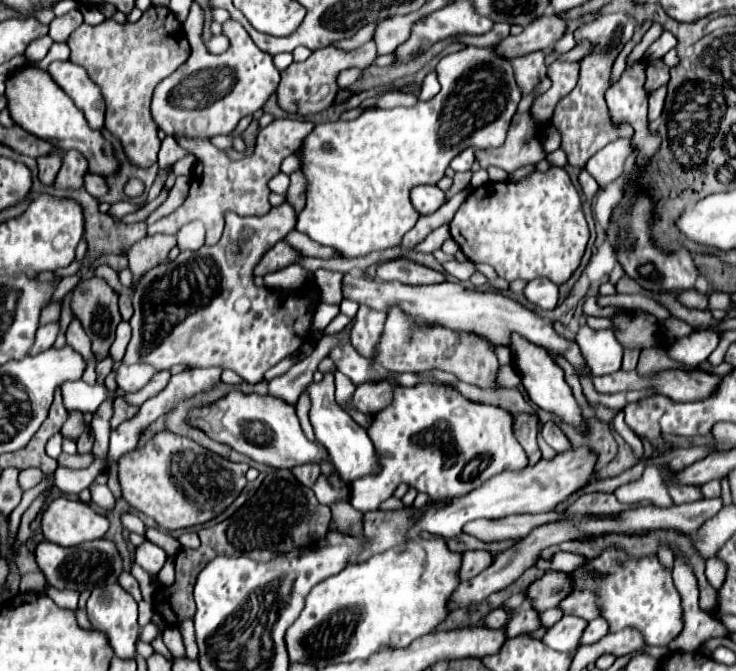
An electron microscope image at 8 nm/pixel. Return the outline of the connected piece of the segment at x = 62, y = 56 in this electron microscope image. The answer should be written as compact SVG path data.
M54 42L54 44L50 46L46 58L40 60L40 62L30 62L30 66L40 68L40 70L46 70L48 64L54 62L54 60L70 60L70 48L68 48L68 44L64 44L64 42Z

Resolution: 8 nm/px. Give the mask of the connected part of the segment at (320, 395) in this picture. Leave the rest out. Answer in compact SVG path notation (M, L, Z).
M324 374L322 382L312 382L310 388L310 400L312 400L312 408L310 408L310 422L314 426L314 434L316 434L316 440L320 444L324 444L330 452L330 458L332 458L332 464L336 466L340 478L346 482L346 484L352 484L354 480L358 478L364 478L366 474L368 476L374 476L380 472L380 460L374 452L374 444L372 440L368 438L366 430L362 426L358 426L350 414L342 412L342 408L336 404L334 400L334 376L332 374Z

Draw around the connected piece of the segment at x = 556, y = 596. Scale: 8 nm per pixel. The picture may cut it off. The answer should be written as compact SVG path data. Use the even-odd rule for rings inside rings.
M546 572L542 578L538 578L526 588L526 600L538 614L548 608L554 608L558 600L562 600L562 596L570 594L570 588L566 588L564 580L566 572Z

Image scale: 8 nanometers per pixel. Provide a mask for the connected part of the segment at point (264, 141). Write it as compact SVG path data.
M274 120L266 128L260 130L258 146L252 156L244 156L240 160L230 160L224 150L216 148L210 138L188 138L176 136L176 142L192 152L198 158L198 164L192 172L190 180L190 194L184 204L172 212L170 216L158 220L156 224L148 226L148 236L154 234L178 234L182 226L188 222L200 220L206 228L206 246L214 246L224 230L224 214L236 212L240 216L264 216L270 212L268 202L268 180L280 172L280 164L286 156L294 154L304 138L312 132L314 124L304 120Z

